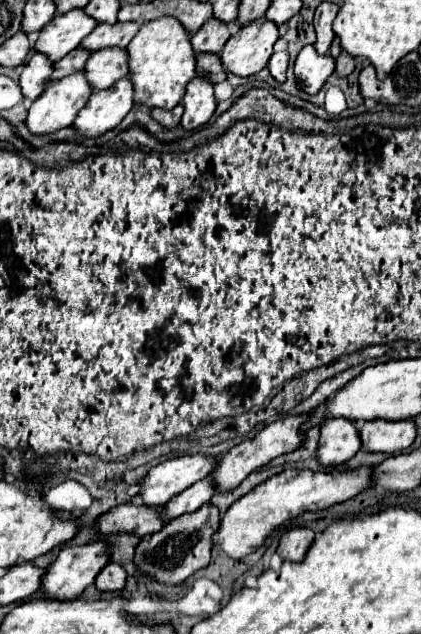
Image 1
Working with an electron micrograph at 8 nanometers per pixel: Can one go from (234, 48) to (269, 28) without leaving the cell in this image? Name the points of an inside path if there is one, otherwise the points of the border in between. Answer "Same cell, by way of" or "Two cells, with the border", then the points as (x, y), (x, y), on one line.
Same cell, by way of (254, 42)

